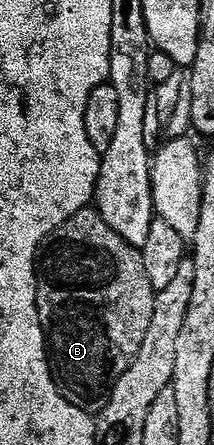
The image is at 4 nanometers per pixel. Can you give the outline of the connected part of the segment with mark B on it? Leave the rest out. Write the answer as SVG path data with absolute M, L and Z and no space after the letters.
M89 207L78 211L78 215L70 215L70 219L66 219L66 223L62 223L62 227L54 230L40 246L36 259L36 306L44 337L48 340L48 360L52 366L52 378L71 400L79 404L80 408L99 411L108 406L108 400L114 391L116 380L128 370L130 363L134 363L134 359L142 347L142 339L146 339L146 331L150 328L150 319L154 319L156 295L157 292L146 273L141 250L126 243L126 239L122 239L122 235L118 235L118 231L114 231L114 227L110 227L110 223L106 223L106 219L102 219L102 215L96 212L95 208Z

